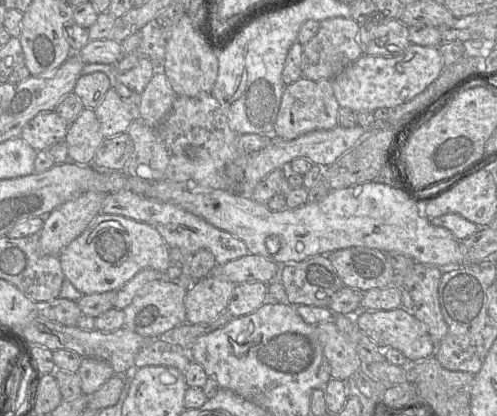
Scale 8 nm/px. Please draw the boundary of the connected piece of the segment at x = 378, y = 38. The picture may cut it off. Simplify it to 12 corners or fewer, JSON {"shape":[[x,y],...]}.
{"shape":[[398,19],[367,22],[362,53],[397,57],[410,45]]}

